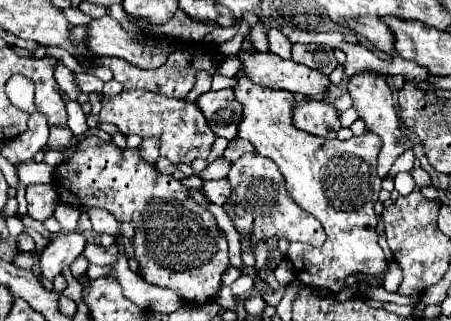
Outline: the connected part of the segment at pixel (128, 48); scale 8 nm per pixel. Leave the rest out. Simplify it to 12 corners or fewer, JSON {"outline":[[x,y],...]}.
{"outline":[[105,16],[87,24],[85,46],[139,68],[165,64],[169,46],[145,50]]}

